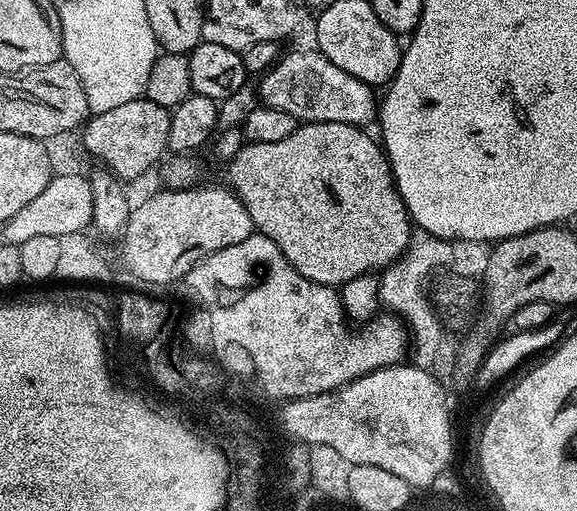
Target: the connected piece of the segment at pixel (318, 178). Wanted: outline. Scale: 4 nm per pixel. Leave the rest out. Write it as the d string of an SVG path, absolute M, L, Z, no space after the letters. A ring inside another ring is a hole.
M317 121L315 123L300 123L293 130L293 134L289 134L289 138L281 138L281 142L244 143L243 149L225 166L228 180L226 180L226 183L252 216L254 231L258 235L273 241L281 250L281 254L285 254L287 261L302 276L318 284L341 286L358 276L378 273L380 270L389 267L394 260L399 259L403 255L403 251L411 244L413 235L411 216L407 213L405 202L395 185L395 179L387 161L387 153L383 151L382 143L374 135L371 137L367 132L369 131L366 127L349 125L345 122Z

